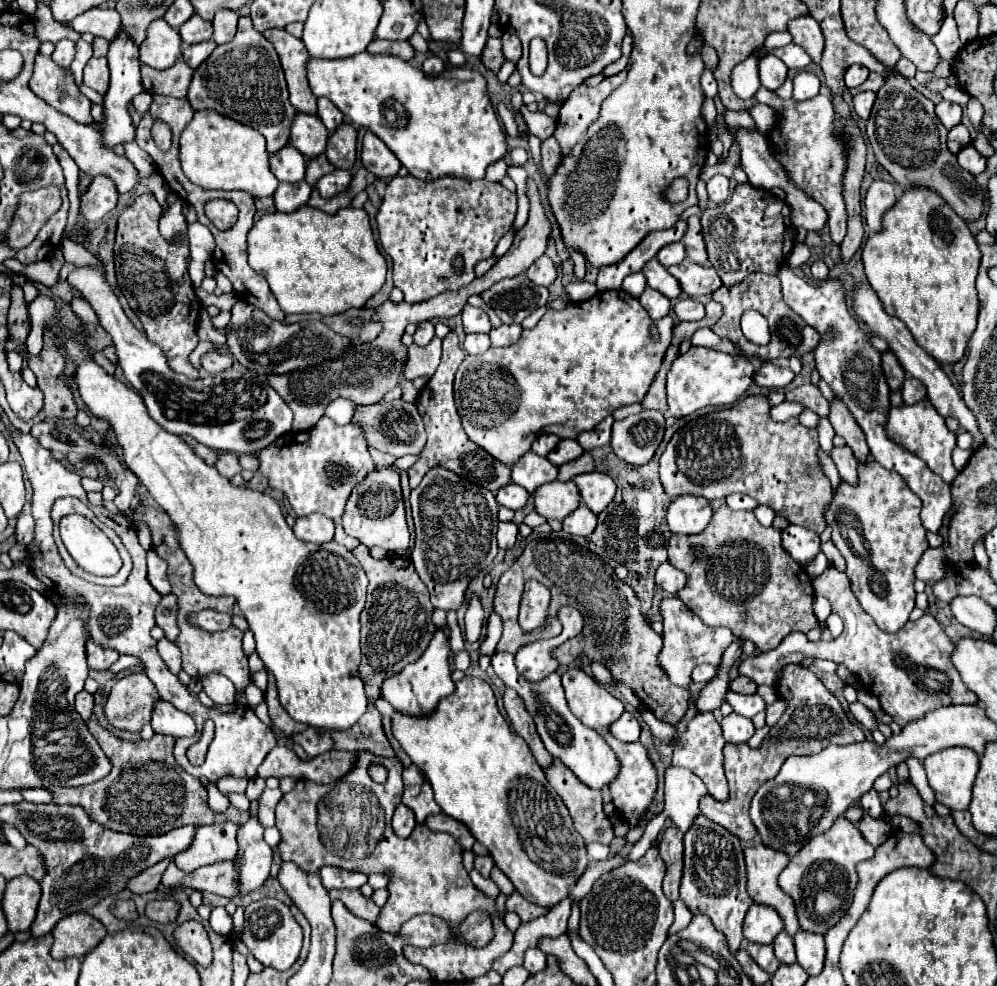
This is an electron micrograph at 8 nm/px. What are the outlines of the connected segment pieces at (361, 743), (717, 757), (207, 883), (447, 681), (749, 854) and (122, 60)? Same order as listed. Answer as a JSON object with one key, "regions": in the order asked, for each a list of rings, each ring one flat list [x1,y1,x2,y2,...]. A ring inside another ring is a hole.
{"regions":[[[367,707,367,713,351,727,351,731,333,731,335,749,339,751,361,751,367,749,381,757,393,757,389,739,385,737,381,713,375,707]],[[711,713,697,715,695,719,691,719,691,723,687,725,687,731,683,733,683,737,675,747,673,765,691,769,703,783,707,783,715,799,727,799,729,789,727,789,725,771,723,771,723,747,725,747,725,739,721,735,721,725,717,723,717,719]],[[235,861,213,863,207,867,199,867,193,873,183,873,173,863,169,863,169,867,163,873,165,887,199,889,199,891,209,891,227,899,239,897,239,885,235,883,235,879,239,879]],[[437,631,433,641,429,643,427,651,417,659,415,663,407,665,399,675,387,679,381,687,383,699,387,699,397,711,403,711,411,717,427,717,435,711,441,699,451,695,455,691,455,683,451,679,451,669,449,669,449,641,443,631]],[[757,843,755,847,745,849,745,863,747,863,747,891,751,899,755,903,773,907,785,921,785,931,789,935,795,935,801,927,795,915,793,899,787,897,777,885,777,877,787,867,789,855,765,847,763,843]],[[119,31,117,39,109,45,109,69,111,69,111,85,107,93,103,95,103,121,99,123,99,135,101,143,107,149,113,149,119,143,131,143,135,141,135,123,129,113,131,99,143,91,141,75,139,75,139,47]]]}

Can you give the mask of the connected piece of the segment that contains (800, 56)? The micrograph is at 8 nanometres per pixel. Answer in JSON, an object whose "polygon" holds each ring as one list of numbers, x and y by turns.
{"polygon":[[789,43,785,47,779,47,779,49,773,49,773,51,767,51,767,49,759,51,759,55,767,55,767,53,775,53,775,57,779,57,789,69,797,69,797,71,805,69,811,63,811,57,807,55,807,51,803,51,795,43]]}

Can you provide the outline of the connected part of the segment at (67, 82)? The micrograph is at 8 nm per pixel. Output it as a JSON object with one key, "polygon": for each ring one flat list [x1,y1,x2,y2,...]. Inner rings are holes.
{"polygon":[[39,53,29,87,53,109,69,115,77,123,91,125,91,101,79,93,69,69,57,67,53,61]]}

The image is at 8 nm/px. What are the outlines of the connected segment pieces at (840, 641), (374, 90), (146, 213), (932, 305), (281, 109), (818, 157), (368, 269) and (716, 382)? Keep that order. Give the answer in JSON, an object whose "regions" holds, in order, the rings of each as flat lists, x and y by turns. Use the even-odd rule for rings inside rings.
{"regions":[[[833,565,827,567,815,581,815,593,823,595,831,601,833,613,843,619,843,633,831,643,823,641,811,642,801,632,793,632,783,639,783,643,769,651,753,657,743,657,737,665,739,675,753,679,757,685,775,685,779,677,779,669,789,663,799,663,807,657,829,659,845,665,861,683,865,691,875,695,883,709,893,717,895,723,905,727,907,723,921,719,925,713,945,707,945,705,975,705,977,695,965,687,959,671,951,663,951,639,943,633,937,619,925,613,919,621,907,621,899,633,883,633,871,615,863,611,857,597,851,591,849,579,843,571]],[[367,51,345,59,315,59,307,63,307,79,315,97,327,97,355,125,373,131,401,161,407,171,423,181,445,175,461,179,483,179,485,169,507,155,507,139,487,95,485,77,465,67,448,68,447,75,429,77,393,55,371,55]],[[143,193,129,209,121,213,115,241,117,283,131,309,141,319,147,337,163,347,171,369,195,379,199,377,199,371,189,363,189,355,199,343,195,325,201,303,195,297,195,289,187,273,189,249,183,243,171,245,161,237,159,215,161,205,155,201,153,193]],[[907,187,893,207,883,215,883,231,871,235,863,247,865,275,885,305,885,311,901,319,915,341,931,353,939,363,955,363,963,357,967,337,975,331,979,299,975,289,975,279,979,271,981,253,975,237,971,235,967,223,947,205,947,201,927,187],[941,231,941,247,933,243,933,233]],[[241,17,233,41,217,45,217,49,201,63,201,67,195,69,187,101,195,111,213,109,225,117,257,129,267,139,269,153,275,153,287,145,289,129,297,113,289,103,277,51,259,31,255,31,251,17]],[[761,87,755,93,755,99,759,103,769,105,771,109,775,109,777,113,777,123,771,129,771,133,767,135,769,139,769,149,773,153,773,157,781,163,781,167,787,171,787,177,795,183,795,187,799,187,799,191,807,193,813,201,821,203,825,207,825,211,829,213,829,231,831,231,831,239,833,243,841,243,845,233,847,233,847,211,845,211,845,203,843,203,843,171,847,169,847,129,845,125,835,127,835,107,833,107,833,97,831,95,817,95,815,99,807,99,807,101,799,101,795,103,795,99,781,99,777,97,773,91,767,91,765,87]],[[299,207,293,213,267,213,249,231,249,265,261,273,285,313,319,313,337,315,365,303,383,287,387,261,379,253,373,239,369,215,365,209,345,207,335,215,327,215,315,207]],[[691,347,685,355,679,355,671,371,667,373,667,403,673,417,687,417,703,407,733,405,747,387,753,385,755,365,747,359,733,357,707,347]]]}

